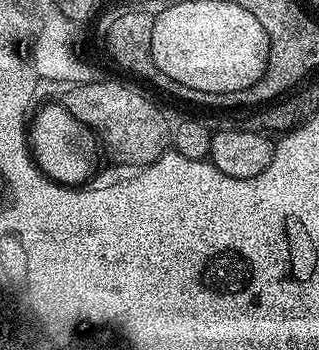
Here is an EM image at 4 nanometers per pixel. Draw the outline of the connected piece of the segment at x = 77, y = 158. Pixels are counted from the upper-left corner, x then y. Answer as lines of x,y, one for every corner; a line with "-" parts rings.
51,101
47,107
42,107
38,112
36,111
33,112
32,118
28,123
28,146
31,155
34,156
34,164
45,175
50,176
50,180
54,183
62,183
64,179
62,174
70,175
78,166
82,166
82,172
79,175
74,175
71,179
68,179
69,186
82,187
89,184
91,182
90,174
94,171
94,162
98,159
97,153
94,152
94,147
96,148
96,136
94,132
84,126
79,119
72,117
72,113
68,113
68,109
64,109
61,103
57,101

